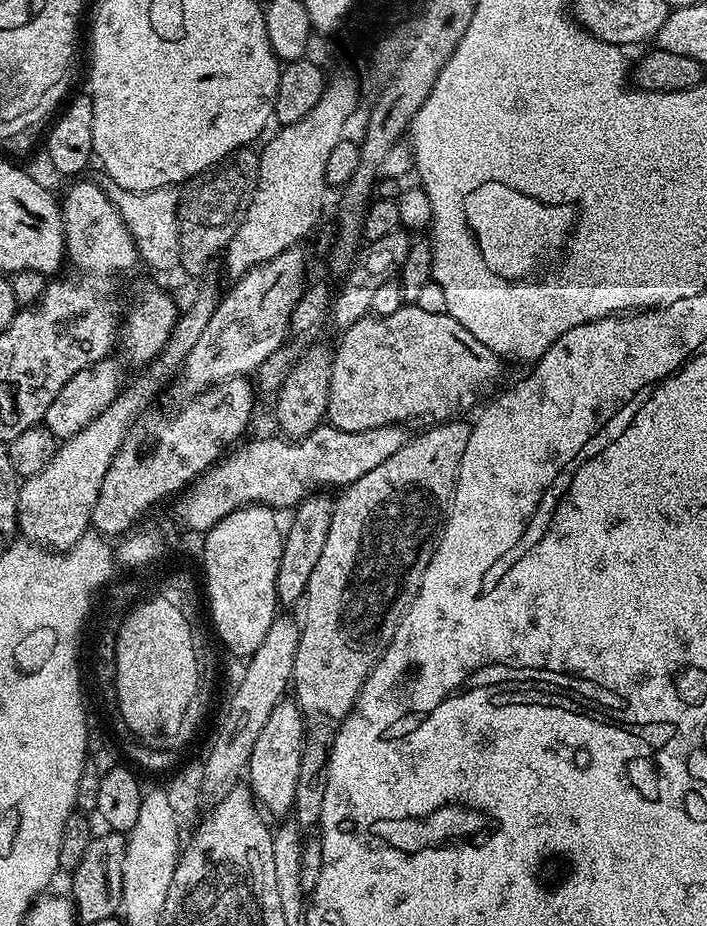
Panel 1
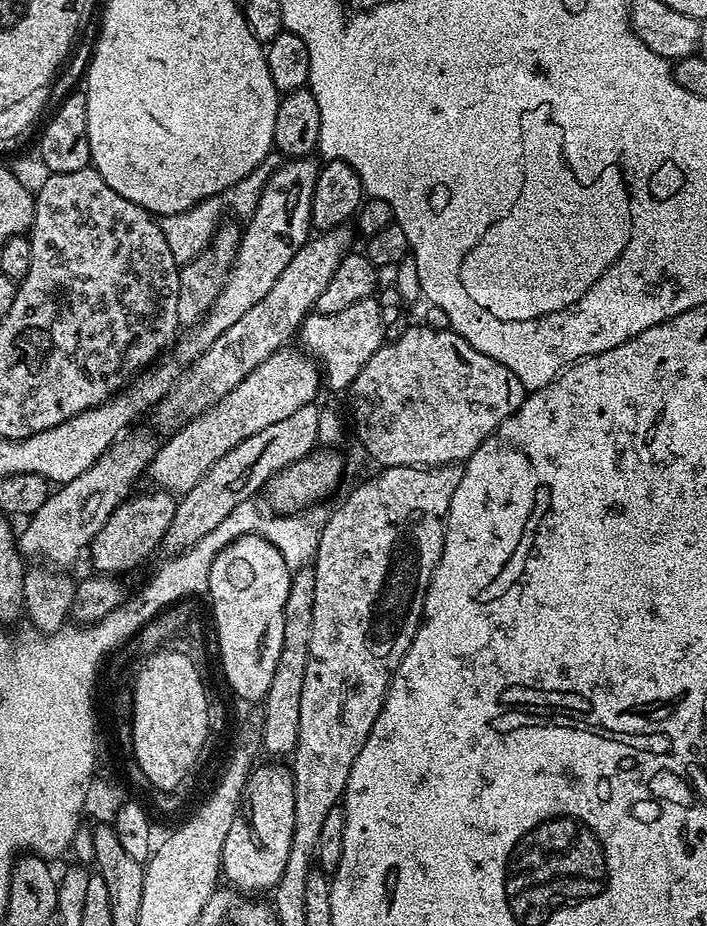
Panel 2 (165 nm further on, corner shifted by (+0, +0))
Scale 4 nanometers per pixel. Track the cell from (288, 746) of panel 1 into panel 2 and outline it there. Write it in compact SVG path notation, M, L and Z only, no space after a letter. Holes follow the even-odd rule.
M284 762L261 763L253 767L252 773L242 794L242 802L234 823L230 826L230 834L226 834L226 842L222 846L220 867L222 876L233 889L244 894L260 894L275 889L278 878L282 878L282 870L286 870L286 858L290 854L290 842L294 834L294 782L292 769Z

